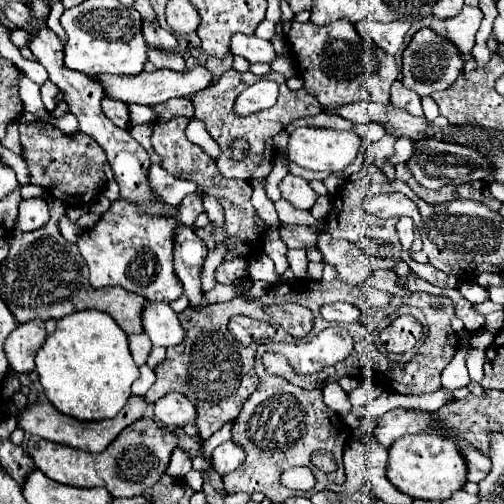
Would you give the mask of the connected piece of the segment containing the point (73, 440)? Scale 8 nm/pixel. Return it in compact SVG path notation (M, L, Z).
M130 396L126 406L118 412L116 418L112 420L100 420L100 422L80 422L80 420L74 420L62 412L58 412L50 402L36 402L36 404L30 404L20 416L18 416L18 426L28 432L28 434L36 434L36 436L42 436L44 440L50 440L50 442L58 442L58 444L64 444L64 446L72 446L72 448L80 448L80 450L88 450L88 452L104 452L106 446L128 426L132 424L134 420L142 418L144 414L144 408L146 408L146 400L142 396Z

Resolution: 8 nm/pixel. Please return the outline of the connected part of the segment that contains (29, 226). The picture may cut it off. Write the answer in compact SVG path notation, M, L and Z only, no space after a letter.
M30 198L30 200L22 200L18 204L20 214L16 220L16 230L18 232L32 232L42 228L44 224L48 224L50 214L48 214L48 204L42 198Z

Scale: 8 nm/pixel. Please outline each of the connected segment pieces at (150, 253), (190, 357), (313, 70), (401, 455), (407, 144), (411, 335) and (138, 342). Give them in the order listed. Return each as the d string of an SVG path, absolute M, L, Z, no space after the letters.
M194 192L186 196L176 210L176 218L158 218L140 214L136 206L126 200L112 202L100 222L94 228L84 230L76 240L76 246L80 248L80 254L90 270L90 284L94 288L122 286L128 292L162 302L172 302L182 296L182 284L176 278L172 266L174 230L180 222L192 228L196 216L204 212L202 194Z
M230 302L222 304L210 304L204 308L186 308L184 312L178 314L180 324L186 332L182 344L166 348L166 358L162 364L154 368L158 380L152 384L152 388L146 392L146 400L154 404L164 392L180 392L196 404L196 428L198 434L208 440L216 430L220 430L228 420L234 420L246 402L246 398L256 390L258 378L254 372L254 366L234 366L234 350L230 350L230 330L228 330L228 320L230 320Z
M336 20L326 26L312 22L292 22L286 34L288 46L292 46L292 58L296 60L298 72L304 78L304 88L316 96L316 100L326 108L336 108L350 102L372 100L380 104L390 102L390 86L398 78L398 68L392 56L382 48L372 44L372 40L362 38L354 24L348 20Z
M408 434L388 448L386 478L404 494L420 500L446 500L466 484L466 462L458 448L438 434Z
M398 138L396 140L396 146L394 146L394 156L390 156L388 162L394 164L394 166L396 164L402 164L402 162L406 162L412 156L412 152L414 152L412 142L408 138Z
M398 316L390 326L386 326L386 330L380 332L384 348L396 354L412 350L418 338L420 338L420 328L416 318L406 318L406 316Z
M136 334L136 336L128 336L128 344L130 344L130 352L132 352L132 358L138 366L142 366L146 362L146 356L152 348L150 340L144 336L144 334Z

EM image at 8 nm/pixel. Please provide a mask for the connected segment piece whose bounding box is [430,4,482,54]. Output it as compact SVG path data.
M466 4L460 10L460 14L454 16L454 18L448 18L448 20L436 20L434 18L430 28L436 34L440 34L440 36L448 38L450 42L454 42L462 54L468 54L474 46L474 36L480 28L480 20L482 20L480 8Z

